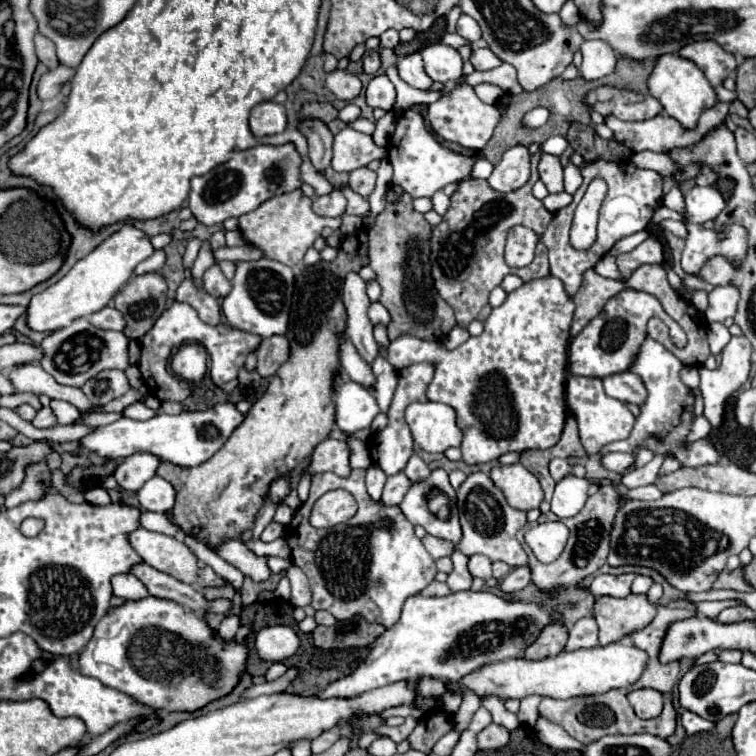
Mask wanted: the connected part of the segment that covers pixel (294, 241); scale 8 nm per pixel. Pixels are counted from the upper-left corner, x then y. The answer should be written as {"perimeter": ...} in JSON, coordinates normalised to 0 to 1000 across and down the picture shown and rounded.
{"perimeter":[[[398,249],[372,257],[372,259],[361,259],[353,267],[348,267],[340,278],[316,286],[319,307],[335,325],[345,328],[353,336],[353,341],[374,347],[380,352],[393,352],[401,347],[403,333],[425,312],[430,299],[437,299],[442,304],[451,299],[451,287],[427,288],[411,278],[411,270],[414,265],[403,259]]]}

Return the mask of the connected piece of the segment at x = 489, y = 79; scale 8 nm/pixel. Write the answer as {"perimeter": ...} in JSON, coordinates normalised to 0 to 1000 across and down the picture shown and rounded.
{"perimeter":[[[663,85],[663,87],[652,90],[652,93],[647,93],[647,95],[626,95],[623,101],[615,103],[615,108],[623,111],[623,114],[639,111],[639,108],[655,111],[668,124],[689,124],[692,122],[692,116],[684,108],[684,95],[681,95],[681,90],[676,85]]]}

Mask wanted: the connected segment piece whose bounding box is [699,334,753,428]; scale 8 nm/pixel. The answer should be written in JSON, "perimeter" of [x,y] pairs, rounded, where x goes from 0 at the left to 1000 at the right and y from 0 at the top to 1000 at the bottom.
{"perimeter":[[[967,444],[954,468],[954,484],[946,489],[925,487],[927,497],[927,521],[933,529],[933,553],[948,566],[956,556],[956,542],[962,526],[980,513],[980,508],[991,500],[993,487],[993,452],[980,444]]]}

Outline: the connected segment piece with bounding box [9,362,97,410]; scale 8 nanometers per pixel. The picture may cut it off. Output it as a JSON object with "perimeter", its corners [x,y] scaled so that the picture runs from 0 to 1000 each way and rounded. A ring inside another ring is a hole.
{"perimeter":[[[36,479],[30,484],[20,484],[12,492],[12,503],[15,508],[25,516],[25,519],[44,519],[44,521],[60,521],[67,529],[86,529],[94,532],[97,537],[102,537],[104,542],[120,542],[128,540],[110,519],[107,513],[97,513],[97,511],[83,511],[75,508],[67,495],[62,495],[52,479]]]}

